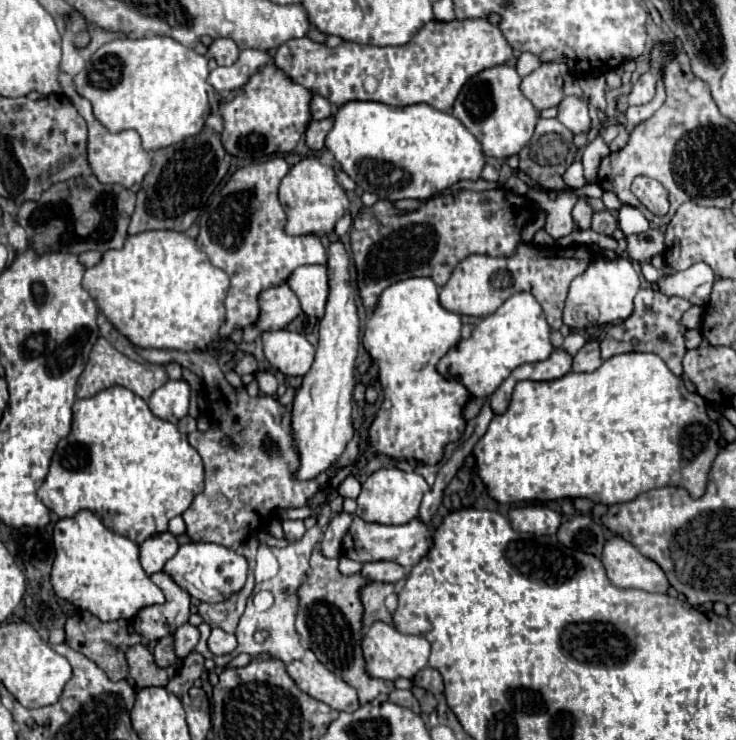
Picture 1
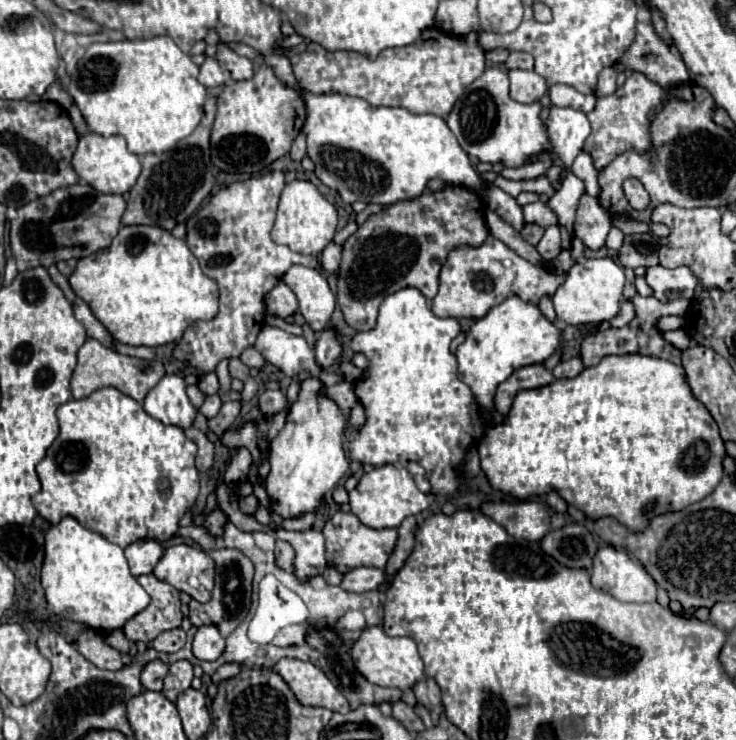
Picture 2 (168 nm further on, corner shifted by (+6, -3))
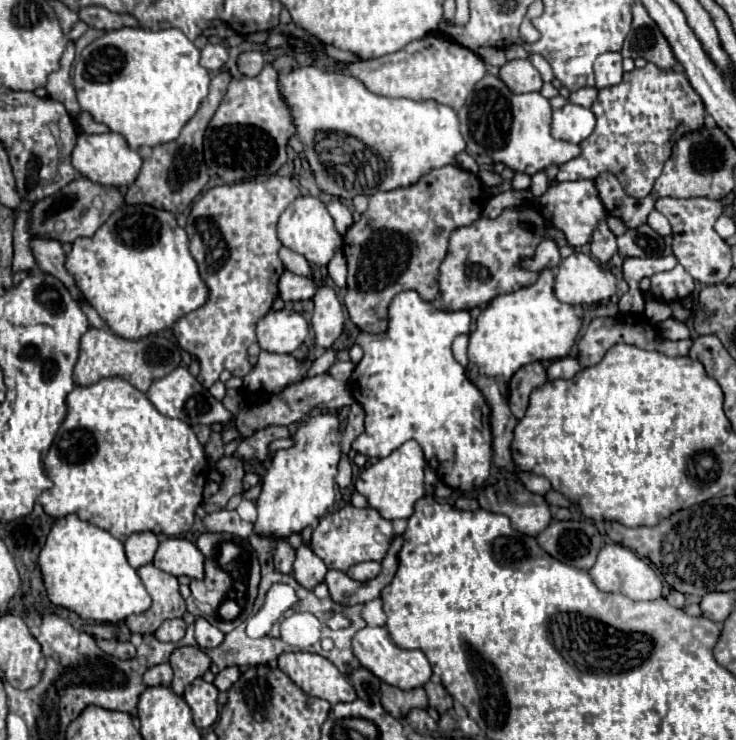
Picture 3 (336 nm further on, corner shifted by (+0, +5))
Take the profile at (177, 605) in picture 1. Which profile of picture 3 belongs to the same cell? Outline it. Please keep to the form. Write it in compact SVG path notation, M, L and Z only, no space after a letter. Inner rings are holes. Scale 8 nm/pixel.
M146 564L138 568L138 576L152 596L152 606L148 612L126 618L130 632L152 634L164 620L180 618L186 612L184 598L178 592L178 580L172 574L158 570L154 564Z

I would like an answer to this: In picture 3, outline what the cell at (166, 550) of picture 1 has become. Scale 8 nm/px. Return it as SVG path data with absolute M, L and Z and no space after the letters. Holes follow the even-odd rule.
M138 532L124 542L124 548L126 548L128 564L132 568L140 568L152 562L154 552L158 548L158 538L152 532Z

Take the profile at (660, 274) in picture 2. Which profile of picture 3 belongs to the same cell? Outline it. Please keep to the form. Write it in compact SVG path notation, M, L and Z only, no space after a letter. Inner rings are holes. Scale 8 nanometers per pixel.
M666 256L666 258L626 258L622 264L622 276L628 282L630 290L638 288L642 278L650 278L656 272L662 270L672 270L678 264L678 260L674 256Z

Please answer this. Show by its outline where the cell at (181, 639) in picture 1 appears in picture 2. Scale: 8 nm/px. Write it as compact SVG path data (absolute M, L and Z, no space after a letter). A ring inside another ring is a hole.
M174 628L174 630L166 630L162 632L154 642L154 650L156 652L166 652L166 654L172 654L172 652L178 652L186 642L186 632L182 628Z

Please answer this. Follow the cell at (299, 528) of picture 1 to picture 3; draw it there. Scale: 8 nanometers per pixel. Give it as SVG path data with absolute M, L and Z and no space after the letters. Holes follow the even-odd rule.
M278 540L276 554L274 554L274 568L276 568L276 572L290 574L292 572L292 564L294 564L294 556L296 556L296 552L288 544L288 540Z

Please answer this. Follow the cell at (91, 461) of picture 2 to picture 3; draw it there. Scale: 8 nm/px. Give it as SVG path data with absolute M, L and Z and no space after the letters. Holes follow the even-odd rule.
M102 378L100 382L90 384L90 386L76 386L68 394L68 414L66 414L60 430L56 432L56 438L52 442L50 452L44 458L44 468L46 468L48 476L50 476L50 480L54 482L54 486L44 490L40 494L40 498L38 498L38 502L42 504L42 508L44 508L44 512L48 516L64 518L68 514L78 514L80 520L86 520L86 522L90 522L90 524L110 532L114 538L118 538L122 542L130 534L144 532L144 530L154 532L154 534L164 534L164 536L182 536L182 534L186 534L192 528L192 524L194 524L194 512L196 512L196 508L202 502L202 490L204 490L204 484L208 480L208 460L206 460L204 448L198 442L194 430L190 426L186 426L186 422L178 422L178 418L168 418L168 416L160 414L152 406L152 402L146 398L144 392L140 392L138 388L134 388L132 384L128 384L122 378Z

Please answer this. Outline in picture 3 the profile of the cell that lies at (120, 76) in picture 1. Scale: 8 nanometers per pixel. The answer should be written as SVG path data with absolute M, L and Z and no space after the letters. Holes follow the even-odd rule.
M120 28L120 30L112 30L112 32L106 32L104 36L96 38L92 44L88 44L82 54L80 54L80 60L76 62L76 70L74 70L74 88L76 88L76 96L78 96L78 104L80 104L80 110L82 112L88 112L96 122L102 122L106 124L112 132L118 132L126 138L128 146L138 150L142 146L158 146L158 144L164 144L164 142L170 142L174 138L178 138L182 126L194 116L194 112L198 110L202 98L206 98L208 94L208 84L210 84L210 72L206 68L200 66L200 50L176 28L168 28L168 30L144 30L144 28Z

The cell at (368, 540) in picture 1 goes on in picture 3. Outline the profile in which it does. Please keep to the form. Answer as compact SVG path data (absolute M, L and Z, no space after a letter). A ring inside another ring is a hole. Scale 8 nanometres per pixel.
M344 506L326 514L312 532L312 552L324 560L330 570L346 572L350 566L366 560L382 562L392 538L392 522L382 518L374 508Z

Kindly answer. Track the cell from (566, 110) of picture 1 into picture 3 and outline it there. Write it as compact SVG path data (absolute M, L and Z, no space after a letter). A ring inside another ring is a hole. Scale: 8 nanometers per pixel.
M570 102L564 108L554 110L552 116L552 136L572 144L580 144L584 138L588 138L594 126L596 126L596 118L592 110Z

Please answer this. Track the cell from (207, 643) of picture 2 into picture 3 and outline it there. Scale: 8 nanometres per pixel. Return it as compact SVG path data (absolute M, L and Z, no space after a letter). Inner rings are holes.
M196 618L194 634L200 648L216 648L224 640L224 634L204 618Z

